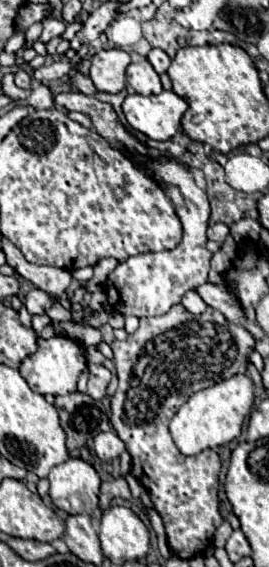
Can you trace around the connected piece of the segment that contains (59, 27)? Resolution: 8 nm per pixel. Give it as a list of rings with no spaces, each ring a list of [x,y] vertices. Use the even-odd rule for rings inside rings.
[[[47,16],[45,20],[43,20],[43,34],[41,34],[41,42],[49,42],[51,38],[55,38],[55,36],[61,36],[65,32],[65,22],[61,22],[61,20],[55,20],[55,18],[51,18],[51,16]]]

